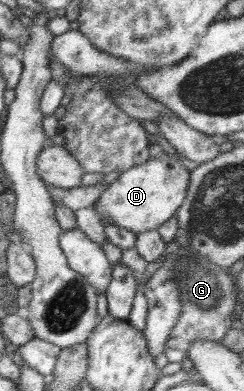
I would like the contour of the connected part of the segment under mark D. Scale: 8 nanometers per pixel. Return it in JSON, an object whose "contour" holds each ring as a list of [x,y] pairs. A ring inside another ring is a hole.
{"contour":[[[150,157],[143,164],[123,171],[91,208],[98,212],[102,222],[118,224],[137,235],[157,229],[175,215],[185,202],[189,184],[190,172],[183,163],[171,157]]]}

